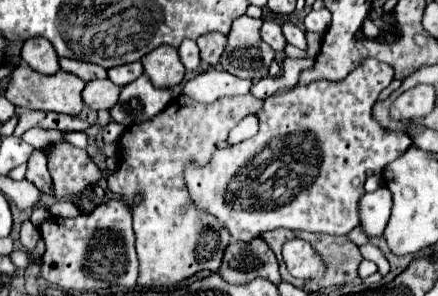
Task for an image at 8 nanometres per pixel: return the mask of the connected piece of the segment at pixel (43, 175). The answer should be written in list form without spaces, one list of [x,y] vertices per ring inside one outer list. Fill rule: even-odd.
[[[36,149],[28,161],[28,173],[26,179],[36,183],[36,187],[40,187],[40,191],[44,191],[44,195],[52,195],[52,179],[46,167],[46,157]]]

